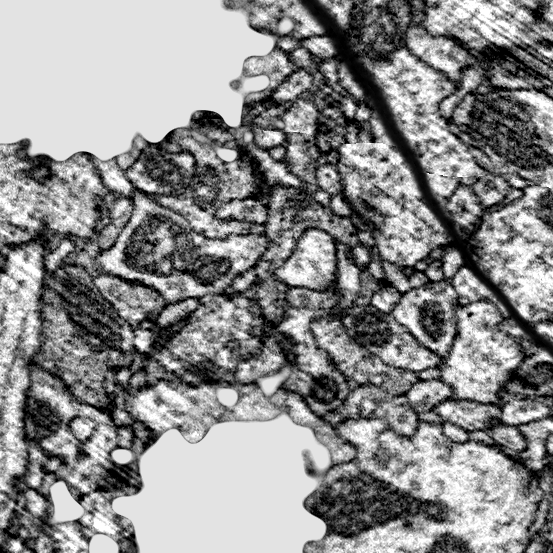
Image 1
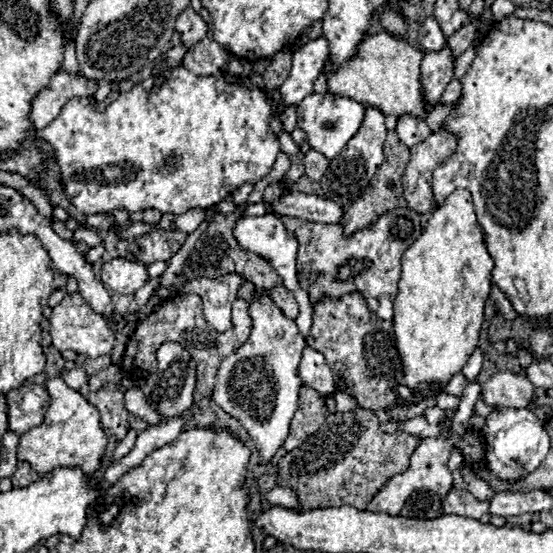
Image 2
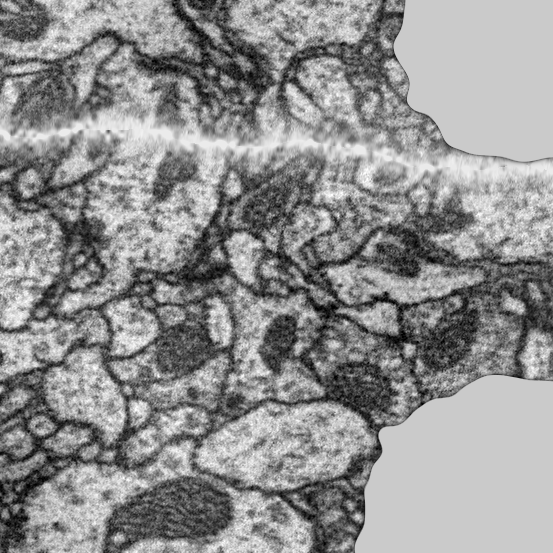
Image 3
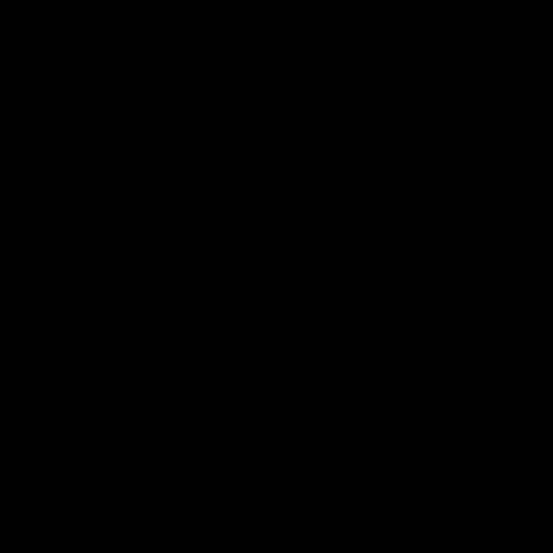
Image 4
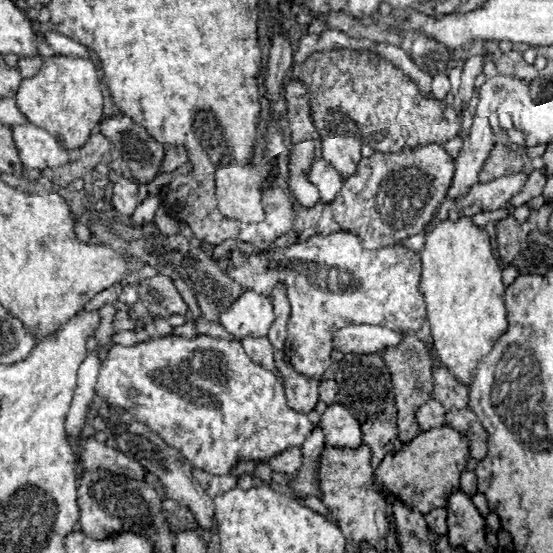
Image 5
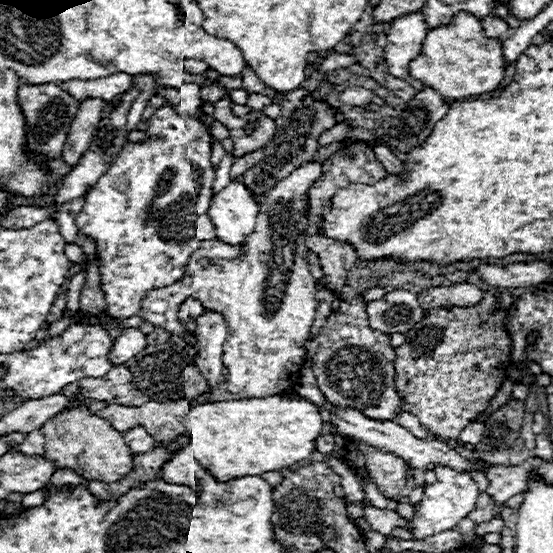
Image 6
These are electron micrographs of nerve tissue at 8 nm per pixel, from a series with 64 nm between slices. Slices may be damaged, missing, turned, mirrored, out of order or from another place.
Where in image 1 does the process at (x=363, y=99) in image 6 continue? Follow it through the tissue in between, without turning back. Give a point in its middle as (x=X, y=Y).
(x=252, y=69)

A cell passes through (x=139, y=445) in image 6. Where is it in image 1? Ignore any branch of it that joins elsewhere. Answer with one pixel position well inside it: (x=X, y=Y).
(x=424, y=396)

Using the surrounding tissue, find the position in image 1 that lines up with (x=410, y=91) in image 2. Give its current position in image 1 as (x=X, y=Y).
(x=462, y=394)

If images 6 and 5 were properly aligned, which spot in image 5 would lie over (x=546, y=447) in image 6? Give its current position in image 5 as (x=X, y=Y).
(x=454, y=12)

